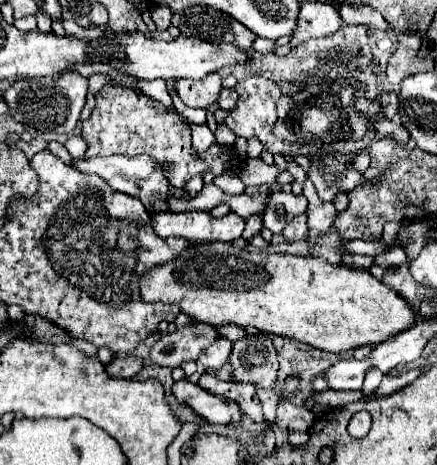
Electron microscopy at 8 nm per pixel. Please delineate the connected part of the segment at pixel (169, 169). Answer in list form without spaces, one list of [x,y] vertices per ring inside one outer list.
[[[103,87],[95,95],[97,103],[87,121],[83,121],[83,139],[87,141],[85,157],[97,155],[149,155],[163,165],[169,183],[181,189],[191,177],[211,171],[215,177],[241,165],[241,157],[235,147],[219,147],[217,143],[207,151],[195,153],[191,147],[191,129],[181,123],[179,113],[167,111],[159,101],[125,87]]]

